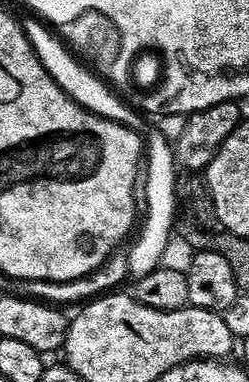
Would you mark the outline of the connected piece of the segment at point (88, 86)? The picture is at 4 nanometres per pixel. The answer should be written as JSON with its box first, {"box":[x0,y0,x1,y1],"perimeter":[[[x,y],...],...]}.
{"box":[22,17,145,132],"perimeter":[[[35,17],[30,18],[22,20],[23,32],[26,33],[38,59],[45,65],[46,71],[57,81],[58,87],[87,111],[117,123],[123,123],[137,132],[142,132],[145,125],[144,119],[137,112],[131,111],[130,107],[107,87],[106,83],[108,82],[93,72],[84,62],[81,62],[44,22]]]}

